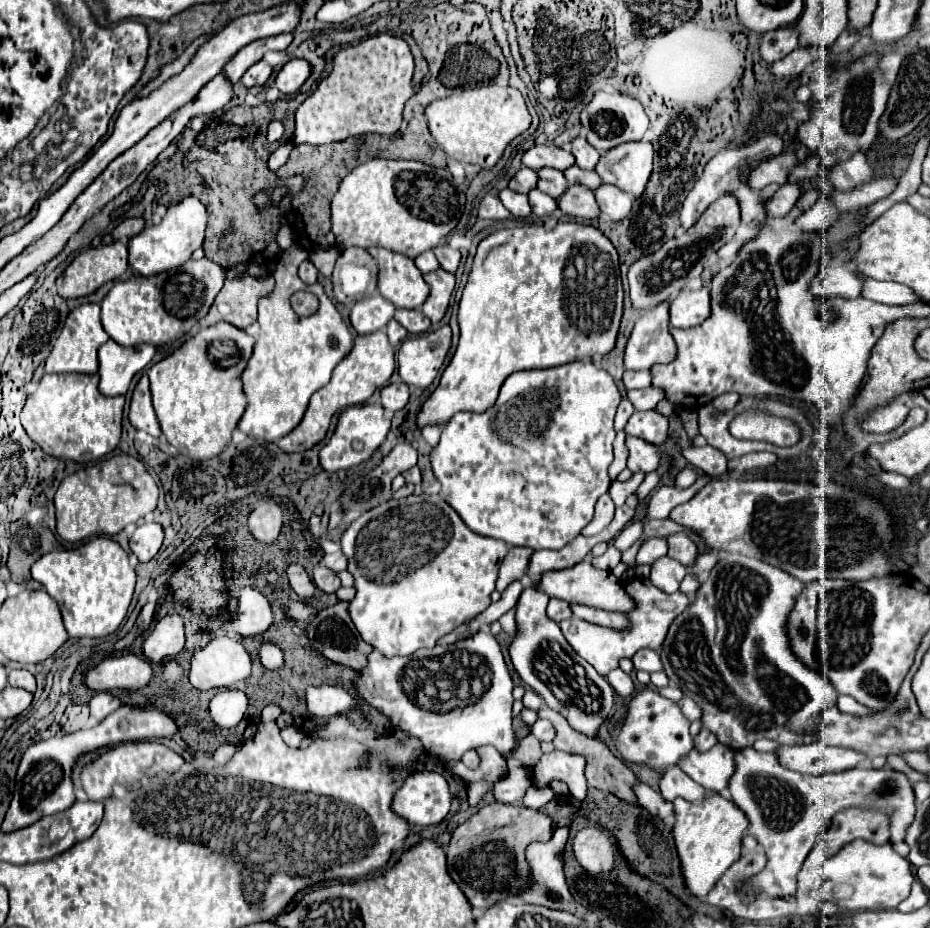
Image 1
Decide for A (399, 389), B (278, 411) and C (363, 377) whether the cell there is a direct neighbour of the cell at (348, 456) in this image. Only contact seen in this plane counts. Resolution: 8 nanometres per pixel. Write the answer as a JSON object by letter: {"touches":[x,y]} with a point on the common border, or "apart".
{"A":{"touches":[383,407]},"B":"apart","C":{"touches":[352,405]}}

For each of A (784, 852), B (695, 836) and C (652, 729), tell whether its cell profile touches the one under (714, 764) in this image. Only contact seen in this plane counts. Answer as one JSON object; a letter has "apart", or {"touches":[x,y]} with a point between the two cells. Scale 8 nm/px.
{"A":{"touches":[734,769]},"B":{"touches":[716,792]},"C":{"touches":[685,755]}}

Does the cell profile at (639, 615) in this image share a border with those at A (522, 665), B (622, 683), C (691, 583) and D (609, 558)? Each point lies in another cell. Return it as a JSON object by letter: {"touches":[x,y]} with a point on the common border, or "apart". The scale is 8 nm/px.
{"A":{"touches":[578,653]},"B":{"touches":[611,669]},"C":{"touches":[685,593]},"D":"apart"}

